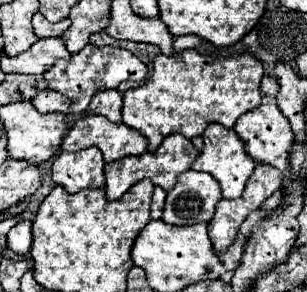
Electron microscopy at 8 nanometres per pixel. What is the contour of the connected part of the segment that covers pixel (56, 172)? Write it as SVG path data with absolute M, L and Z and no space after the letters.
M98 148L78 152L62 150L52 164L52 180L68 192L104 186L104 158Z

